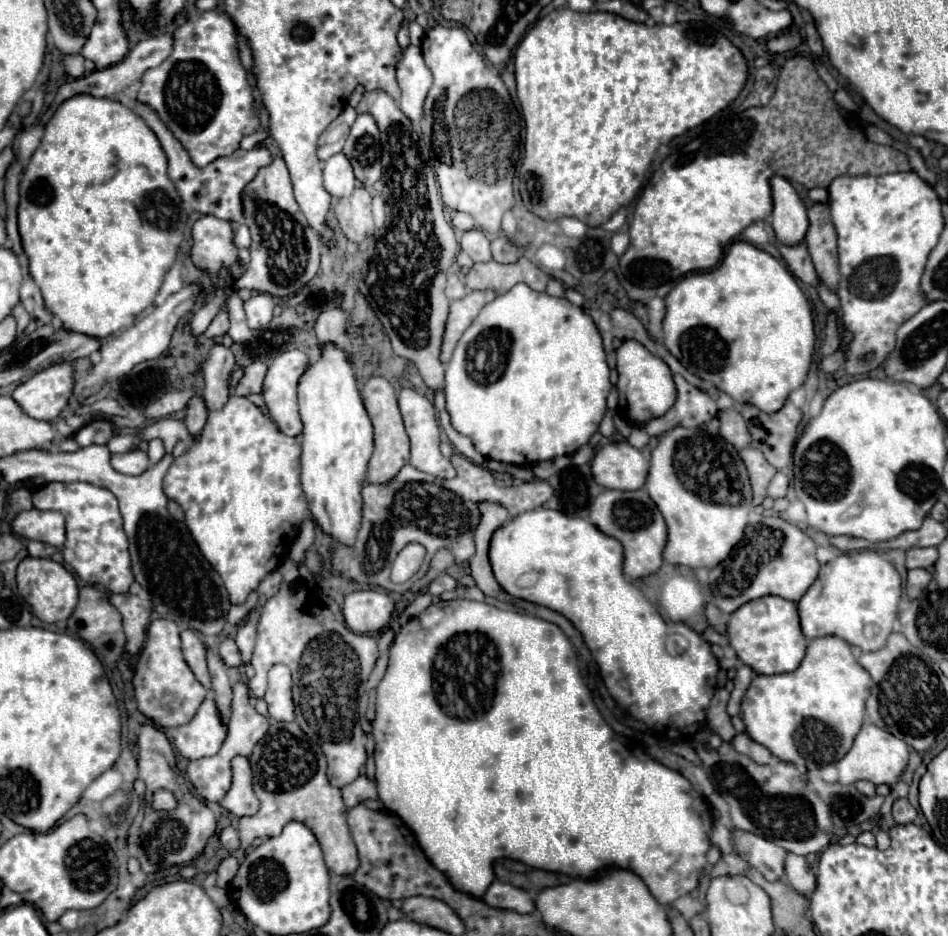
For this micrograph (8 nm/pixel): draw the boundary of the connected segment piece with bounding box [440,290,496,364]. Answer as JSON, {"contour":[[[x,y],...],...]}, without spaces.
{"contour":[[[474,290],[474,292],[466,294],[464,298],[454,300],[450,304],[450,314],[446,320],[446,330],[444,330],[444,338],[442,338],[442,352],[440,352],[442,364],[448,364],[462,332],[472,324],[472,320],[478,316],[478,312],[494,298],[496,298],[496,294],[492,290],[484,290],[484,292]]]}

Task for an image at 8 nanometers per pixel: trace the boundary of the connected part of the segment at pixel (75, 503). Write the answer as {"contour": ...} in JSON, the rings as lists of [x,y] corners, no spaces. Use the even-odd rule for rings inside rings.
{"contour":[[[48,482],[32,496],[34,508],[56,510],[66,518],[66,544],[62,548],[64,562],[88,584],[102,584],[110,592],[128,592],[134,582],[128,554],[128,540],[122,530],[118,500],[110,490],[88,482]],[[90,552],[90,554],[86,554]]]}

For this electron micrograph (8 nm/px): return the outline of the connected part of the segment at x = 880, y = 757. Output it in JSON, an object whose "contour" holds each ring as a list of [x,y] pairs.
{"contour":[[[866,722],[862,726],[862,730],[858,732],[850,752],[836,764],[838,774],[840,774],[840,784],[850,786],[850,784],[858,782],[858,780],[868,780],[868,782],[872,782],[876,786],[880,786],[880,784],[892,786],[892,784],[900,782],[900,778],[902,778],[902,774],[906,770],[908,752],[910,750],[902,740],[898,740],[890,732]]]}

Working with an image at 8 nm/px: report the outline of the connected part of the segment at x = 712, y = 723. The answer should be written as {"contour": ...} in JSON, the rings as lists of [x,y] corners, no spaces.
{"contour":[[[720,688],[716,690],[712,702],[710,702],[710,708],[708,708],[708,714],[706,714],[706,720],[708,720],[708,726],[724,740],[724,742],[732,742],[734,736],[736,736],[736,730],[734,726],[730,724],[730,716],[726,712],[726,704],[728,704],[728,690],[726,688]]]}

